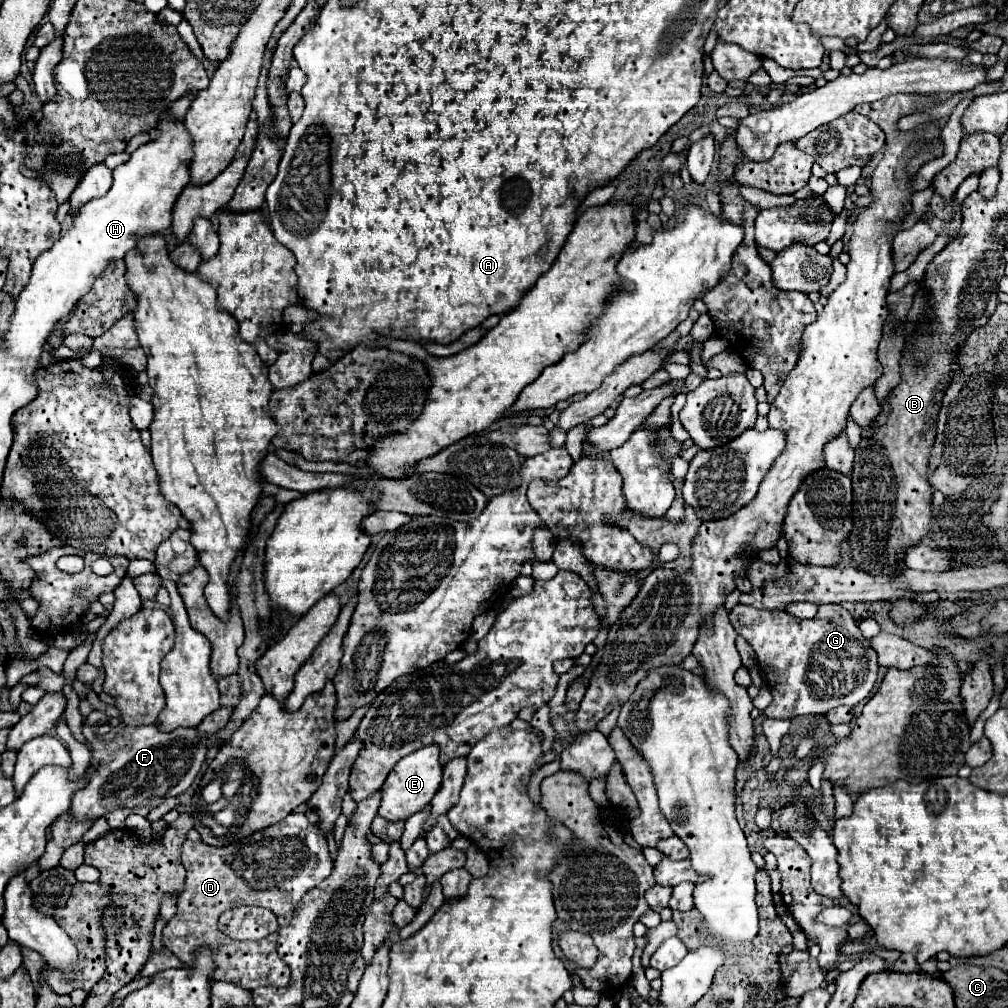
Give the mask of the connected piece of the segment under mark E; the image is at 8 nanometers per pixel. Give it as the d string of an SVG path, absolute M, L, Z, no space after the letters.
M432 743L432 745L426 745L406 757L402 757L394 765L394 769L388 773L388 779L382 785L382 803L380 803L378 815L386 817L388 821L396 821L396 819L406 821L412 813L416 813L424 805L428 805L442 783L442 765L438 761L438 755L440 755L440 749L438 749L438 745Z

